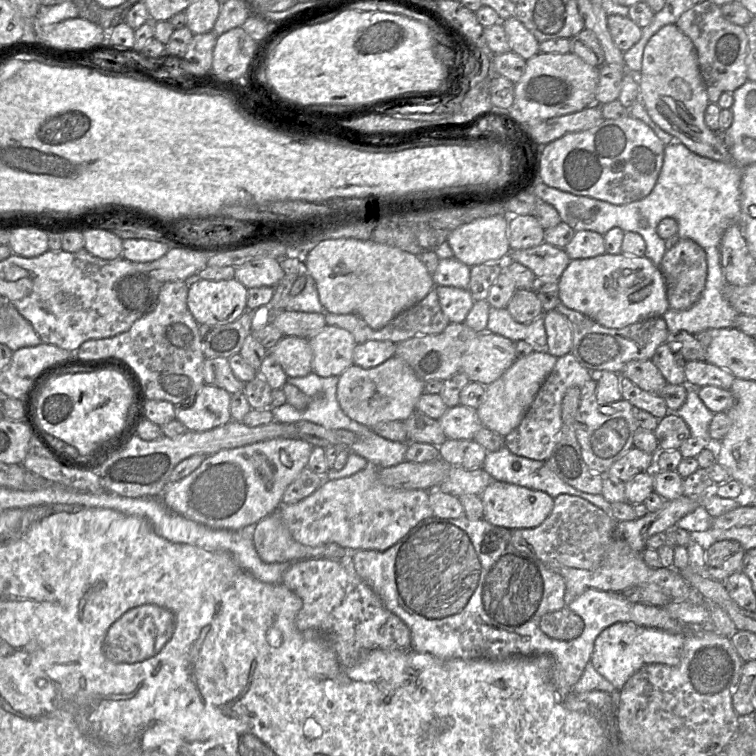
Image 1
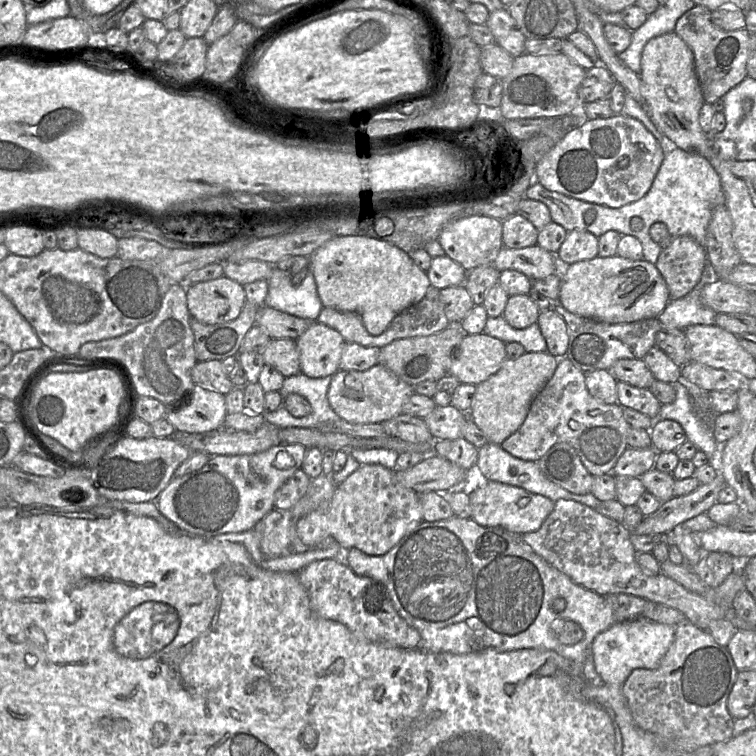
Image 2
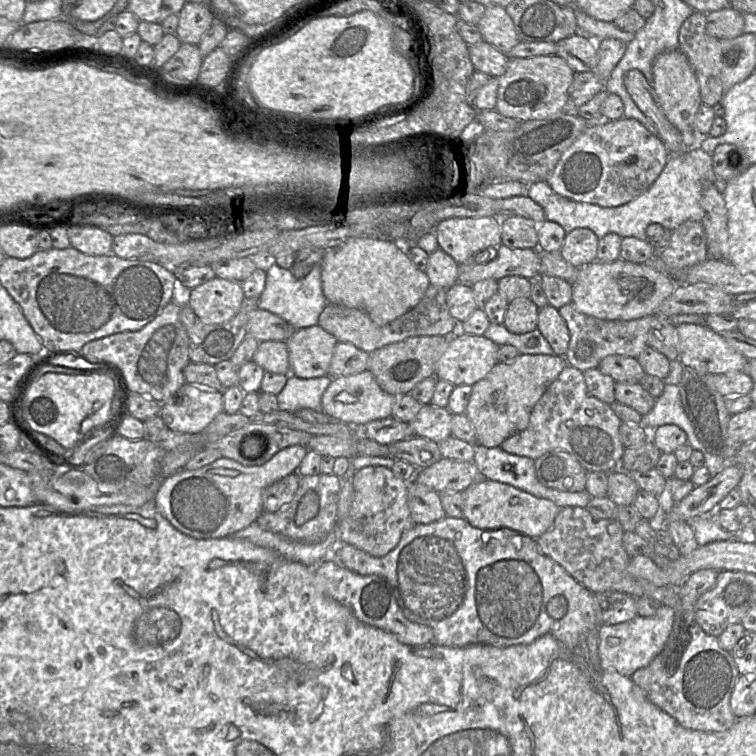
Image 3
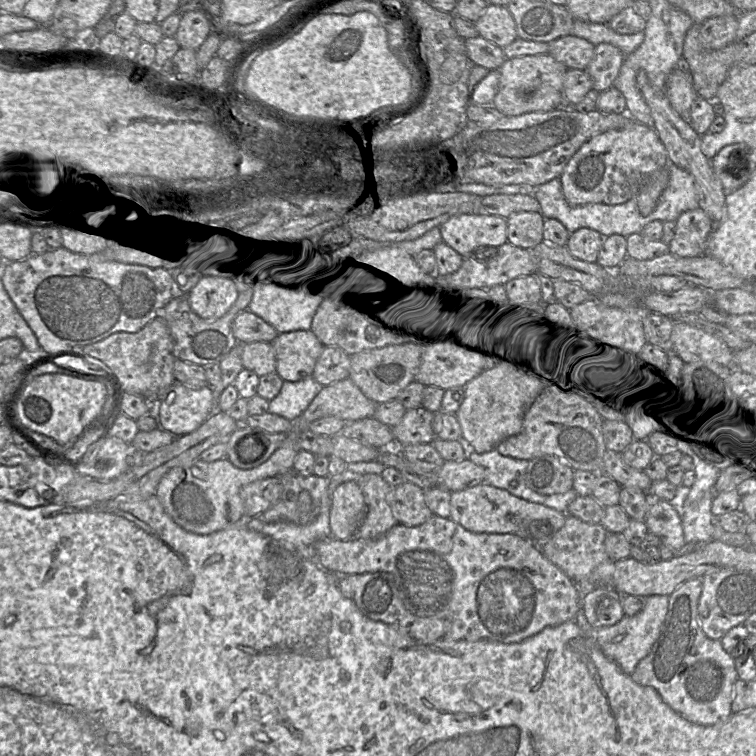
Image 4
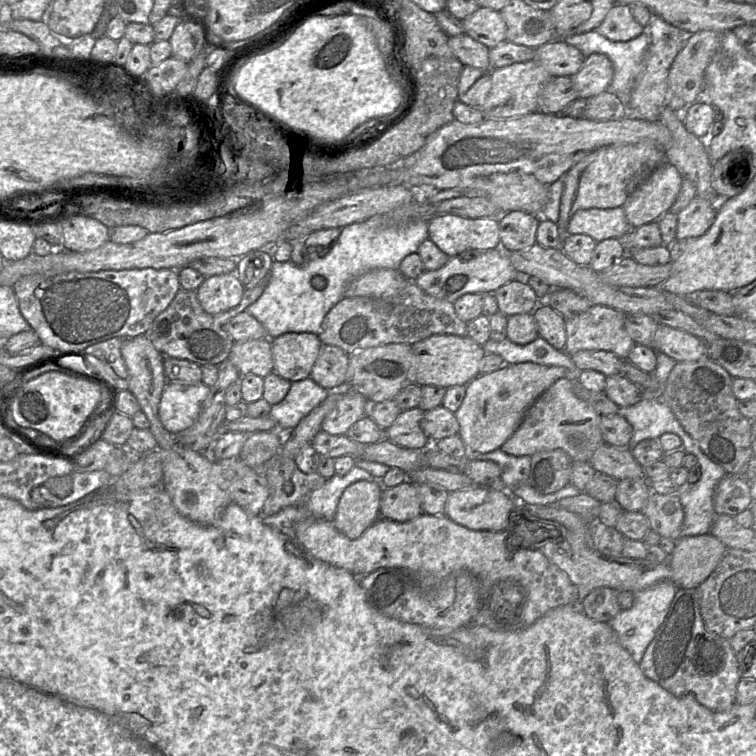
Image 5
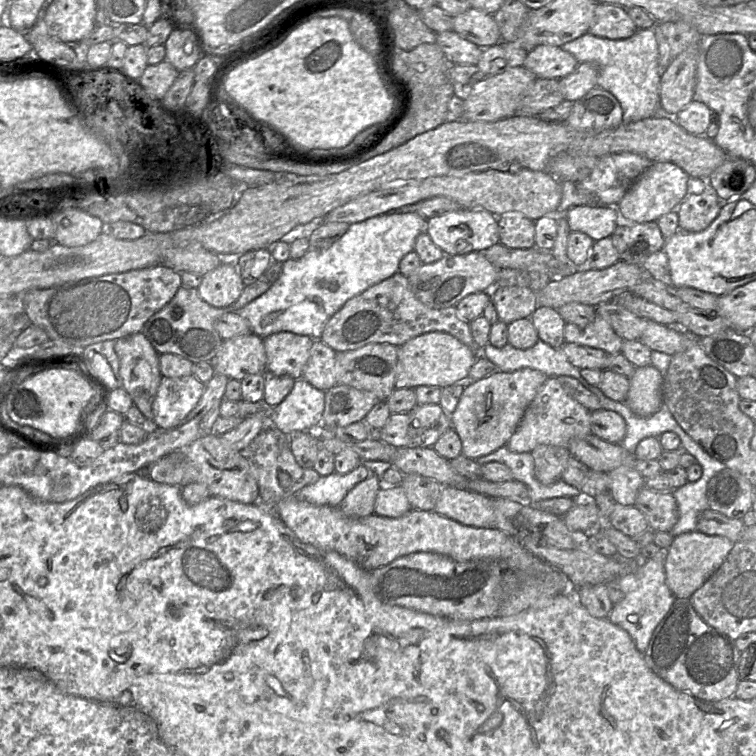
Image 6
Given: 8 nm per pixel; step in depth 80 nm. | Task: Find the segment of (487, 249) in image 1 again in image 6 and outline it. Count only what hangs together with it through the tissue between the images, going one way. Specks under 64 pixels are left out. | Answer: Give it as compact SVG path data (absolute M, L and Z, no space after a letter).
M457 209L428 219L426 233L445 255L465 255L499 243L498 216L486 210Z

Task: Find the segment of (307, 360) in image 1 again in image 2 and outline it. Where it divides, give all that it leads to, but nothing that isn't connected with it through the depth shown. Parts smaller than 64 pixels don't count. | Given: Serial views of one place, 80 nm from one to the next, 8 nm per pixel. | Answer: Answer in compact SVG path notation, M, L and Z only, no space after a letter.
M271 339L261 355L265 364L274 367L285 378L300 373L299 351L293 339Z

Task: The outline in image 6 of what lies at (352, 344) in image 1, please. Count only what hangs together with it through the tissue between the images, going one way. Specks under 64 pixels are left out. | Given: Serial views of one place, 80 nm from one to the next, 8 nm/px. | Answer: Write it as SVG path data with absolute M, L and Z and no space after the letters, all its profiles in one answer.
M283 331L263 339L266 370L278 376L302 378L314 339Z

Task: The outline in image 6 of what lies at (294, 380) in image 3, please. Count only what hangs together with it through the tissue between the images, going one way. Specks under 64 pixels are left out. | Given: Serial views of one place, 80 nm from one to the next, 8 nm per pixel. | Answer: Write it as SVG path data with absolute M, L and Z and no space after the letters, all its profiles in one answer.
M303 378L295 379L291 392L276 407L269 409L269 423L286 435L301 431L315 431L322 424L325 391L312 386Z

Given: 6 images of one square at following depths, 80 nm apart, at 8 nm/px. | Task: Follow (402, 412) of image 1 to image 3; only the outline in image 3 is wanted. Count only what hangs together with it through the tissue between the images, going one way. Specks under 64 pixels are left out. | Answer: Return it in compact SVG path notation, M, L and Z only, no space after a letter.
M366 369L350 376L332 378L321 399L323 413L346 424L364 425L370 421L387 418L397 396L385 392L373 374Z

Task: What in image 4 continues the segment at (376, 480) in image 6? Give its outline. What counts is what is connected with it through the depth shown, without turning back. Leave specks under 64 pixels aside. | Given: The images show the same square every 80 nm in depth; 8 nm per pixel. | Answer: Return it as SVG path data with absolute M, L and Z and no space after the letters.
M356 481L340 484L333 493L330 510L331 535L339 540L355 538L365 516L363 492Z

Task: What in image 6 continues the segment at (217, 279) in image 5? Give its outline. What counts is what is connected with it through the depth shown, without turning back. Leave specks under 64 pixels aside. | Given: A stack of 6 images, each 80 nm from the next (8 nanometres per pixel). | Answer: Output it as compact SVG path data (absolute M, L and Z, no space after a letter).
M222 263L203 275L199 296L216 308L228 308L240 297L245 285L234 264Z

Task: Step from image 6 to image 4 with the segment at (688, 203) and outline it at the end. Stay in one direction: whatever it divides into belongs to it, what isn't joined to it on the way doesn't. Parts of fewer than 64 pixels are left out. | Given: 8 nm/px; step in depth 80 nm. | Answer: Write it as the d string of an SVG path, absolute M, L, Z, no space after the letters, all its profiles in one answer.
M700 207L683 212L676 220L668 252L681 258L704 255L707 239L714 227L711 218Z

